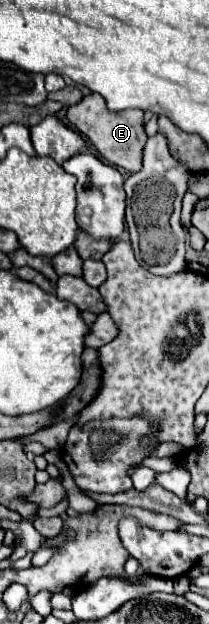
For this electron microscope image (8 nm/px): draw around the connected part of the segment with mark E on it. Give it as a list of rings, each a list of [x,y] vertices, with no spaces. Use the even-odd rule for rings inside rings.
[[[90,93],[78,105],[72,105],[68,109],[66,117],[84,137],[88,137],[94,143],[98,153],[108,163],[112,163],[116,167],[124,167],[130,173],[134,173],[142,167],[142,149],[146,143],[146,133],[144,133],[140,109],[126,109],[126,111],[112,113],[112,111],[108,111],[102,95]]]

